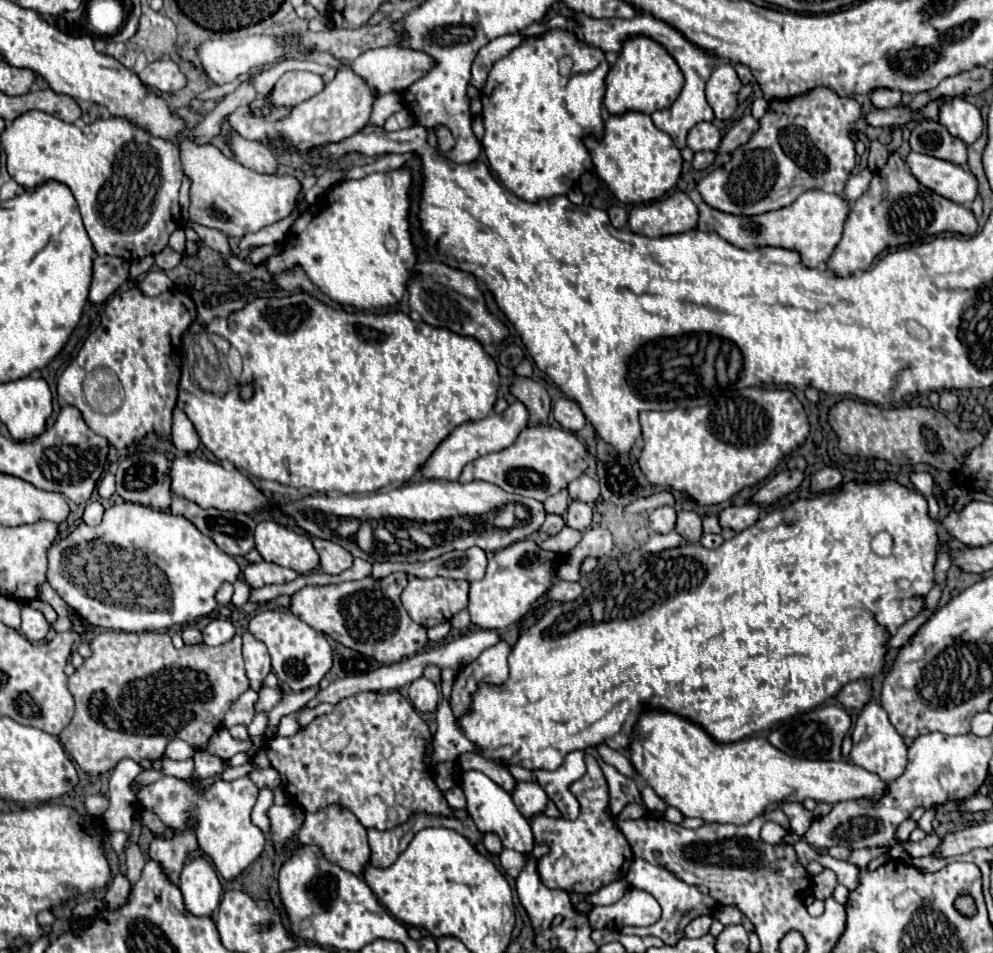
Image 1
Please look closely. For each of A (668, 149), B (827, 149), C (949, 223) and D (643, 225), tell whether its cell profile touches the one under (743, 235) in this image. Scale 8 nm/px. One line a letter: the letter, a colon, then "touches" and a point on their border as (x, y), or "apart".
A: apart
B: touches (771, 210)
C: touches (841, 236)
D: touches (698, 216)

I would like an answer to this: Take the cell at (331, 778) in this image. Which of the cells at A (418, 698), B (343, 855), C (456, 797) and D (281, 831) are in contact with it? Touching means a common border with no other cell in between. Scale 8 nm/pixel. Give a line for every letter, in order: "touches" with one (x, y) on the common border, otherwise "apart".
A: touches (413, 706)
B: touches (344, 808)
C: touches (447, 801)
D: touches (299, 807)

